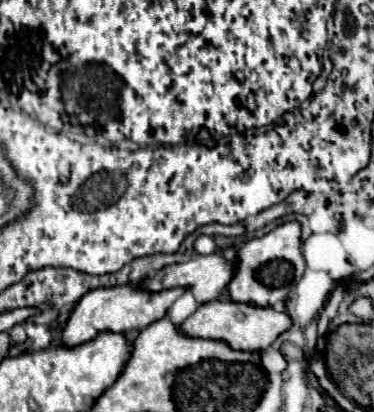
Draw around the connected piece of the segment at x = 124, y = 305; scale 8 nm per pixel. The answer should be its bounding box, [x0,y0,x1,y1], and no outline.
[62,287,184,347]

